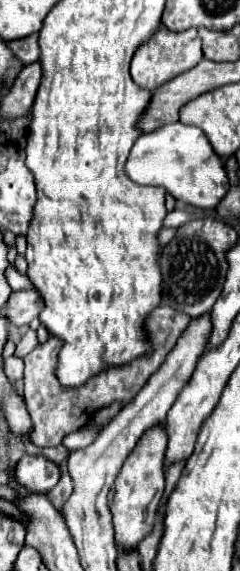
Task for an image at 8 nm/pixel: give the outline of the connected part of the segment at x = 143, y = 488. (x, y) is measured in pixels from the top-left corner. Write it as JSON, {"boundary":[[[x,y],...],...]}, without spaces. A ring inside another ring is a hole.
{"boundary":[[[160,426],[150,428],[142,434],[136,444],[136,450],[124,462],[118,478],[116,478],[116,494],[110,506],[114,516],[114,540],[120,552],[132,552],[138,548],[142,538],[146,538],[156,522],[158,506],[164,496],[164,452],[166,452],[166,432]]]}

